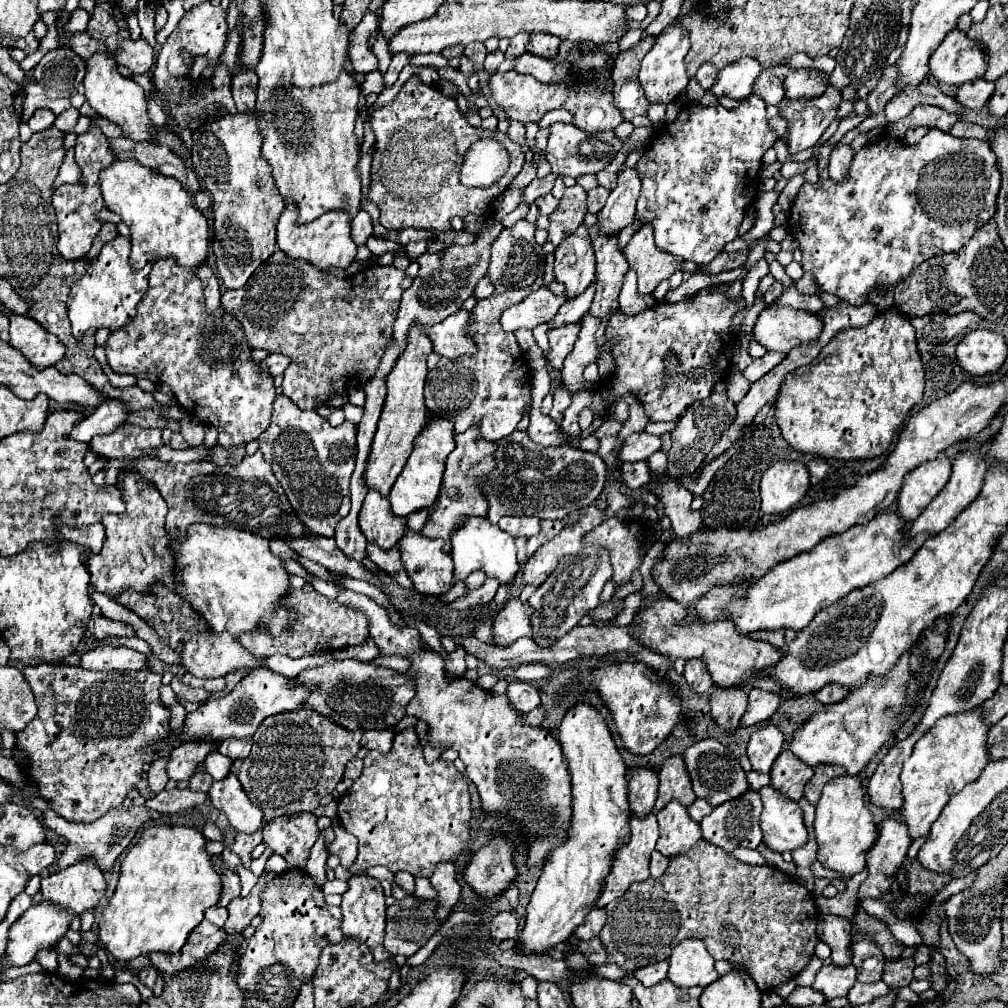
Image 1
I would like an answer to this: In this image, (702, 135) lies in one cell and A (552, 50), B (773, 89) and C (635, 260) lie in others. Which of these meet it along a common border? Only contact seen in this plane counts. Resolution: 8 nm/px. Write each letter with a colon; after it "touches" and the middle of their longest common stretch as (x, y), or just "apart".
A: apart
B: touches (759, 97)
C: touches (658, 246)

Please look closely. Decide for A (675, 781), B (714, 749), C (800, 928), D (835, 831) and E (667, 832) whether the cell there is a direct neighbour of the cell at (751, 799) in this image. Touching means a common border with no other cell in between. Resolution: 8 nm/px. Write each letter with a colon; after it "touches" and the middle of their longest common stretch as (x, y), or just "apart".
A: apart
B: touches (732, 798)
C: touches (714, 844)
D: apart
E: touches (701, 830)

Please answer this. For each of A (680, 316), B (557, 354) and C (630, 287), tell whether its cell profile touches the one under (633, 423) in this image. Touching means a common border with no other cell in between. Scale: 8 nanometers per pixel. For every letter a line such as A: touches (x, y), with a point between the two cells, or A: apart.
A: touches (640, 404)
B: apart
C: apart

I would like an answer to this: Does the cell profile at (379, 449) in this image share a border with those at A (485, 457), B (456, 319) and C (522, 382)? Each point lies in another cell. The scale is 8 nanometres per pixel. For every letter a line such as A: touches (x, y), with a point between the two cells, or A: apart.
A: apart
B: touches (429, 338)
C: touches (423, 393)

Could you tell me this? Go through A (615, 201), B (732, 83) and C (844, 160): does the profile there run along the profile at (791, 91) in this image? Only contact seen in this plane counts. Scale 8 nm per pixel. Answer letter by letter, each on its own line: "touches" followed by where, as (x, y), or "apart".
A: apart
B: apart
C: apart

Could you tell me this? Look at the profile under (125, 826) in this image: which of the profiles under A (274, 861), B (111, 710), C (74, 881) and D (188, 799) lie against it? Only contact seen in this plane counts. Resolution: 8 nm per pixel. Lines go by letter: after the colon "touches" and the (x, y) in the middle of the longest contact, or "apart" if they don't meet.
A: apart
B: touches (83, 821)
C: touches (82, 859)
D: touches (152, 809)

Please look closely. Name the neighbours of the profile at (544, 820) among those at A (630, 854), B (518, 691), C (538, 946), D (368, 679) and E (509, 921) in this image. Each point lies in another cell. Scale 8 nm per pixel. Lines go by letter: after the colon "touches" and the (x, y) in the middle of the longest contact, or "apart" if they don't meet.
A: apart
B: touches (514, 706)
C: touches (571, 803)
D: touches (412, 696)
E: apart

